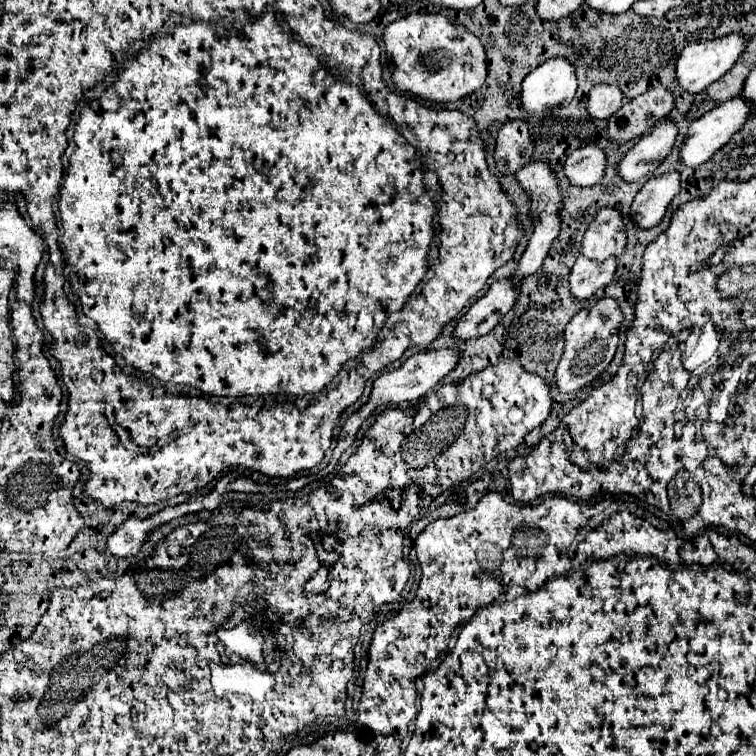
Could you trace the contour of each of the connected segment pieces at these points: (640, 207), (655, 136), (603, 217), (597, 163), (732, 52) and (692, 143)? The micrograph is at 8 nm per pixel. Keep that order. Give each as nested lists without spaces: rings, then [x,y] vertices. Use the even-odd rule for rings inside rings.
[[[678,172],[664,174],[660,178],[650,178],[640,192],[636,194],[630,206],[630,220],[636,228],[652,228],[658,226],[664,218],[666,206],[680,190],[680,176]]]
[[[660,122],[650,134],[642,136],[632,146],[632,150],[626,152],[626,156],[620,160],[616,168],[618,176],[626,182],[634,182],[650,176],[672,150],[676,134],[678,134],[678,128],[674,124]]]
[[[602,208],[584,234],[580,254],[594,262],[604,262],[612,256],[618,258],[624,252],[624,244],[626,236],[620,210]]]
[[[594,144],[574,150],[562,164],[562,172],[566,174],[570,184],[580,188],[596,184],[604,176],[604,168],[606,168],[606,156],[602,148]]]
[[[728,34],[728,36],[716,38],[716,40],[688,44],[676,60],[676,82],[680,84],[680,88],[684,92],[690,92],[690,94],[702,92],[706,86],[710,86],[720,76],[724,76],[732,68],[732,64],[736,64],[740,52],[744,50],[744,42],[746,42],[746,38],[742,34]]]
[[[740,96],[712,108],[710,112],[706,112],[704,116],[700,116],[698,120],[694,120],[690,126],[688,126],[688,134],[682,142],[682,148],[680,148],[680,162],[684,166],[690,166],[690,168],[698,168],[702,162],[706,162],[716,150],[720,150],[720,146],[724,146],[730,136],[734,132],[738,132],[742,126],[744,126],[744,120],[752,114],[752,108],[750,104],[746,104]]]

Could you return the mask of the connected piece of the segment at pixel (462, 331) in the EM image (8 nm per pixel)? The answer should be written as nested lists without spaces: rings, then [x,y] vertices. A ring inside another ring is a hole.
[[[500,280],[490,286],[490,290],[470,306],[470,310],[458,320],[452,338],[456,340],[472,340],[488,334],[500,318],[514,306],[518,298],[518,290],[510,284],[510,280]]]

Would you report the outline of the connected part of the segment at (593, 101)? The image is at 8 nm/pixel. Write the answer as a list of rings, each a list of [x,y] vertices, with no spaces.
[[[596,84],[590,94],[588,94],[588,114],[592,118],[602,118],[606,120],[608,116],[612,116],[620,106],[622,106],[622,92],[618,86],[612,84]]]

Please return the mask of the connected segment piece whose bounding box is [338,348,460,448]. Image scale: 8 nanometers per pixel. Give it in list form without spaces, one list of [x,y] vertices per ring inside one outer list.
[[[444,348],[444,350],[426,350],[426,352],[418,352],[418,354],[410,356],[400,368],[396,368],[392,372],[384,372],[380,378],[376,378],[368,402],[358,412],[354,412],[354,414],[350,414],[346,418],[346,422],[342,426],[342,432],[338,436],[338,442],[344,442],[344,448],[352,446],[354,434],[358,432],[362,420],[370,412],[374,412],[374,408],[378,408],[382,404],[402,404],[402,402],[412,402],[412,400],[422,398],[428,390],[432,390],[456,366],[458,356],[460,356],[460,352],[458,350],[450,350],[450,348]]]

